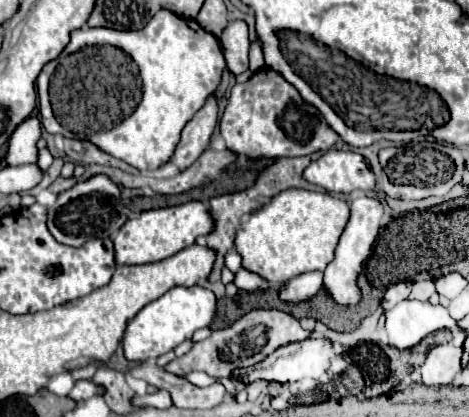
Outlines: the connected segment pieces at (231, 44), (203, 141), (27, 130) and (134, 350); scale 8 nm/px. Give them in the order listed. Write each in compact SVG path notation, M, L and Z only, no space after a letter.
M229 21L229 25L223 29L221 37L223 55L227 61L227 67L231 73L243 73L247 71L249 63L249 29L245 21Z
M217 95L209 97L209 101L193 115L193 119L183 127L181 141L169 159L179 171L185 171L189 165L197 161L197 157L207 149L209 137L213 135L217 125Z
M27 117L9 139L9 151L5 161L9 165L23 165L37 161L37 141L41 139L41 121L37 117Z
M193 285L193 287L171 287L165 291L159 299L147 303L133 319L129 319L121 345L123 355L129 361L147 361L157 359L159 355L175 349L185 339L191 339L191 335L201 329L209 327L209 323L215 317L215 295L213 291Z

